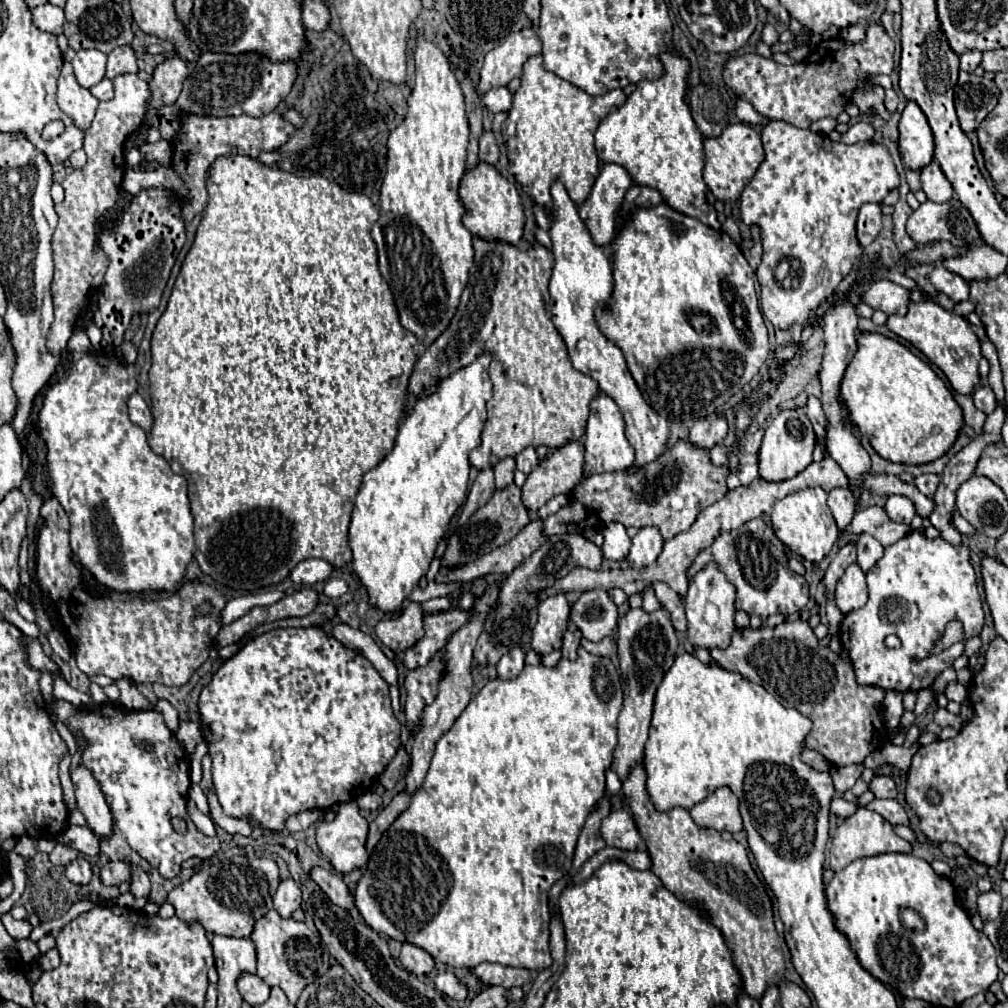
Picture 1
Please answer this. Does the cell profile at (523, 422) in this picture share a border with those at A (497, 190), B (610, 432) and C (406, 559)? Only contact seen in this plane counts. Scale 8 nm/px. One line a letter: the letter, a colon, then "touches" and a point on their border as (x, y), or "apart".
A: touches (497, 240)
B: touches (588, 413)
C: touches (485, 404)

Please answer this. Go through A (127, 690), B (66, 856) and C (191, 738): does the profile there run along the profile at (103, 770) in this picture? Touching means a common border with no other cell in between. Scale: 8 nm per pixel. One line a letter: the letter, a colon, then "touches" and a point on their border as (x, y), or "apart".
A: touches (132, 710)
B: apart
C: touches (180, 744)

